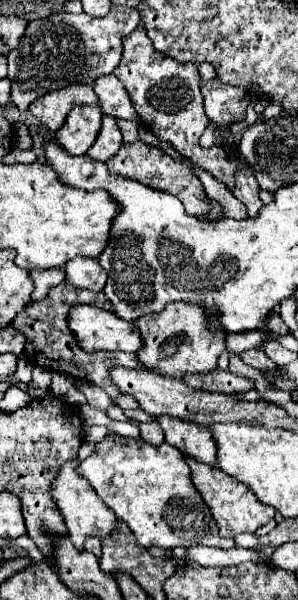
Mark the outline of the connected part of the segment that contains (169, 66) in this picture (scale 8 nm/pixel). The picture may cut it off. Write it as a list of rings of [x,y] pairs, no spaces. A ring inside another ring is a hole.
[[[139,25],[129,37],[125,37],[123,43],[123,57],[119,67],[113,71],[115,77],[125,85],[129,99],[141,117],[141,125],[151,131],[157,139],[169,143],[183,159],[189,159],[191,163],[197,163],[197,167],[209,171],[217,181],[225,183],[229,191],[235,187],[235,173],[239,167],[245,165],[241,153],[237,147],[227,145],[211,145],[209,149],[203,149],[199,145],[201,131],[209,125],[209,119],[203,111],[203,97],[199,91],[199,73],[195,65],[173,61],[171,57],[165,57],[163,53],[157,53],[153,49],[153,43],[147,37],[147,31],[143,25]],[[229,157],[237,157],[239,161],[229,161]]]

